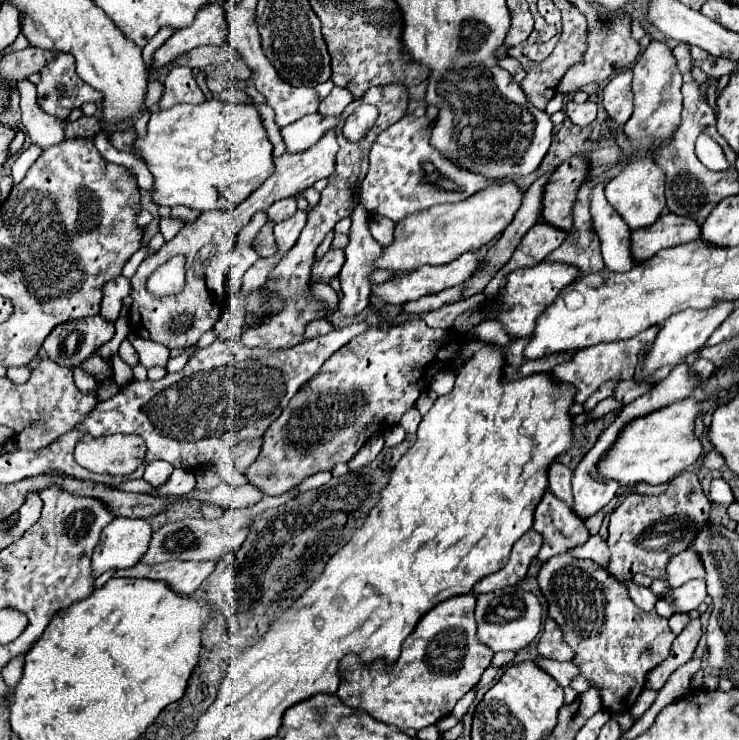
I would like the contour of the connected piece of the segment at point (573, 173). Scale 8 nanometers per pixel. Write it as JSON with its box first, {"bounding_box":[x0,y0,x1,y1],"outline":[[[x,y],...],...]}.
{"bounding_box":[541,156,589,232],"outline":[[[573,156],[555,168],[543,190],[545,194],[541,206],[541,220],[545,224],[569,232],[569,228],[573,226],[571,206],[577,196],[577,188],[581,188],[587,172],[589,164],[583,156]]]}

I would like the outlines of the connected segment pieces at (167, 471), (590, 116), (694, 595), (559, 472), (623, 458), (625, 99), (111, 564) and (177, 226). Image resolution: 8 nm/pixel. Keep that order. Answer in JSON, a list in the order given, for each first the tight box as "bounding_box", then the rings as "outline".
[{"bounding_box":[143,460,173,488],"outline":[[[153,460],[153,462],[147,464],[143,478],[145,478],[153,488],[159,488],[159,486],[163,486],[163,484],[169,480],[171,472],[173,472],[173,466],[171,466],[171,464],[165,464],[163,460]]]},{"bounding_box":[567,100,597,126],"outline":[[[591,100],[583,102],[583,104],[569,102],[567,104],[567,116],[577,126],[589,126],[595,120],[595,116],[597,116],[597,104],[591,102]]]},{"bounding_box":[673,580,707,612],"outline":[[[689,580],[677,590],[673,590],[673,602],[677,612],[693,612],[703,604],[705,598],[707,598],[705,580]]]},{"bounding_box":[547,462,573,508],"outline":[[[551,462],[547,468],[547,478],[549,478],[549,490],[571,508],[573,506],[573,494],[571,494],[573,470],[563,466],[561,462]]]},{"bounding_box":[597,398,719,488],"outline":[[[685,398],[665,408],[659,408],[657,412],[631,420],[629,424],[623,426],[623,430],[617,434],[617,440],[599,458],[597,462],[599,476],[605,480],[615,480],[619,482],[619,486],[625,486],[625,488],[633,488],[641,482],[653,484],[653,486],[665,484],[675,474],[689,468],[703,454],[701,442],[693,434],[695,416],[699,414],[699,410],[707,414],[709,408],[717,402],[719,402],[717,398],[709,398],[703,402]]]},{"bounding_box":[603,70,633,126],"outline":[[[621,70],[603,90],[603,106],[609,118],[623,126],[633,112],[633,92],[631,92],[631,70]]]},{"bounding_box":[93,518,151,578],"outline":[[[113,518],[103,528],[101,538],[93,550],[93,578],[107,570],[133,568],[141,562],[149,548],[151,524],[141,518]]]},{"bounding_box":[161,218,181,240],"outline":[[[161,218],[161,234],[163,234],[163,238],[165,240],[171,240],[179,230],[181,230],[181,222],[179,220],[175,220],[175,218]]]}]

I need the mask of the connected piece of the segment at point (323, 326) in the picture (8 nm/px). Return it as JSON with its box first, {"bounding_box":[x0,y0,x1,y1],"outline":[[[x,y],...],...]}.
{"bounding_box":[305,320,335,338],"outline":[[[315,320],[309,328],[307,328],[307,332],[305,332],[305,338],[319,338],[319,336],[323,336],[323,334],[327,334],[329,330],[333,330],[335,326],[329,322],[329,320]]]}

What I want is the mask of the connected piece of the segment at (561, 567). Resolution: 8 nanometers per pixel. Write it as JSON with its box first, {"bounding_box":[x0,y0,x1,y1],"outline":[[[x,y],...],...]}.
{"bounding_box":[537,554,675,714],"outline":[[[559,554],[543,562],[537,580],[543,596],[549,602],[549,618],[561,626],[565,642],[569,642],[569,646],[575,650],[573,662],[579,666],[581,674],[599,688],[605,710],[613,714],[627,710],[643,692],[647,674],[669,656],[675,634],[671,632],[667,618],[659,616],[655,610],[645,612],[637,608],[633,600],[629,600],[629,594],[621,582],[611,578],[607,572],[601,572],[601,568],[597,568],[593,562],[573,558],[571,554]]]}

